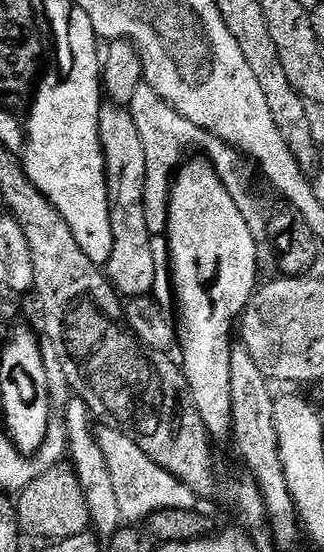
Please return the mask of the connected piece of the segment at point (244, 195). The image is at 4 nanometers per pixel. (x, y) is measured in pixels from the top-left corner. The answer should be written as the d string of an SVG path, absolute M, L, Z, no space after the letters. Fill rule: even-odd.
M140 83L138 89L134 91L134 97L128 104L129 111L135 119L138 133L142 135L142 143L146 150L146 193L144 194L144 204L146 205L147 227L154 235L163 234L168 227L168 202L171 199L171 185L174 181L175 173L183 164L186 147L194 145L200 147L203 154L209 159L222 180L224 188L230 193L235 204L238 205L242 217L246 218L247 224L256 236L263 236L267 232L267 216L259 199L252 191L252 177L250 169L246 165L247 160L243 154L235 147L206 131L201 131L200 127L182 117L164 99L158 97L153 87L146 83Z

